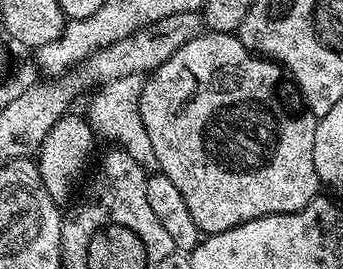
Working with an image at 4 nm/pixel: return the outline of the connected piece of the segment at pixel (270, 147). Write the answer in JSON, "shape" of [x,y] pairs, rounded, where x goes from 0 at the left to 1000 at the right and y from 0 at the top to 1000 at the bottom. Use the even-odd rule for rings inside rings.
{"shape":[[[601,115],[592,138],[566,138],[557,152],[536,156],[484,230],[475,223],[423,290],[402,394],[420,442],[420,472],[431,487],[431,517],[443,517],[449,595],[466,643],[507,673],[548,762],[560,814],[592,870],[650,866],[752,807],[778,807],[784,792],[872,792],[895,755],[930,729],[933,662],[915,617],[913,565],[866,569],[845,554],[837,569],[822,569],[822,509],[834,509],[840,494],[822,468],[822,450],[848,435],[851,420],[845,405],[810,390],[816,323],[787,316],[787,294],[799,294],[802,271],[787,264],[790,253],[770,249],[770,234],[758,249],[752,204],[711,178],[682,123]],[[647,390],[682,390],[694,420],[682,420],[682,405],[647,405]],[[636,405],[647,405],[647,435],[671,435],[668,480],[682,480],[682,465],[694,465],[694,480],[717,480],[717,450],[729,446],[741,446],[729,480],[764,480],[761,502],[746,502],[752,539],[741,539],[729,569],[717,569],[717,554],[694,554],[694,539],[659,539],[647,509],[601,494],[601,465],[624,450],[624,420],[636,420]],[[601,524],[612,524],[612,554],[624,554],[633,595],[647,587],[647,569],[659,569],[659,584],[708,584],[714,599],[767,584],[770,625],[741,628],[741,643],[729,643],[729,628],[697,621],[682,658],[671,658],[671,643],[653,639],[653,606],[601,599]]]}

